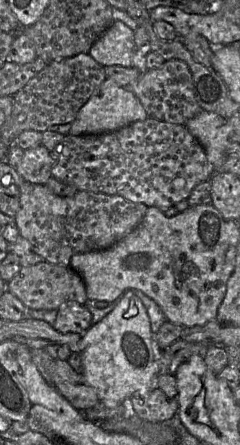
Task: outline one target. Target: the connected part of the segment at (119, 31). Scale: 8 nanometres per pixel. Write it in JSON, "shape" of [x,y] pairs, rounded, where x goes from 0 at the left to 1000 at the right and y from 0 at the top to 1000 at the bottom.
{"shape":[[[504,45],[475,47],[383,101],[371,121],[421,146],[588,146],[563,101],[563,70]]]}

